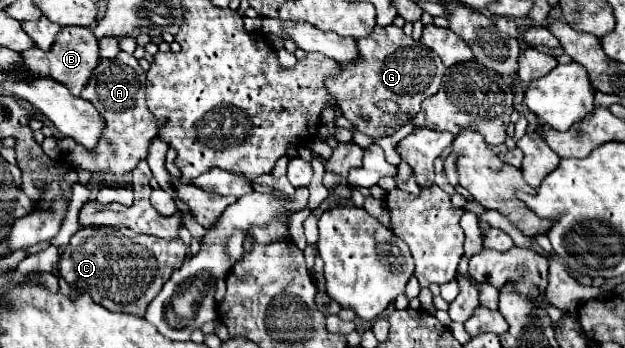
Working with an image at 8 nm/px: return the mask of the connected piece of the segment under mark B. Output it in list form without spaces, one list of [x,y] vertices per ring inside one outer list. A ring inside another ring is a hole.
[[[62,27],[62,31],[58,33],[58,39],[50,51],[42,51],[42,49],[34,47],[34,51],[26,51],[26,55],[22,55],[22,57],[26,59],[26,67],[30,67],[30,71],[34,71],[36,75],[50,75],[50,77],[62,81],[74,95],[80,95],[80,91],[86,87],[88,79],[92,77],[92,73],[100,61],[98,41],[94,39],[92,31],[84,29],[84,27]]]

